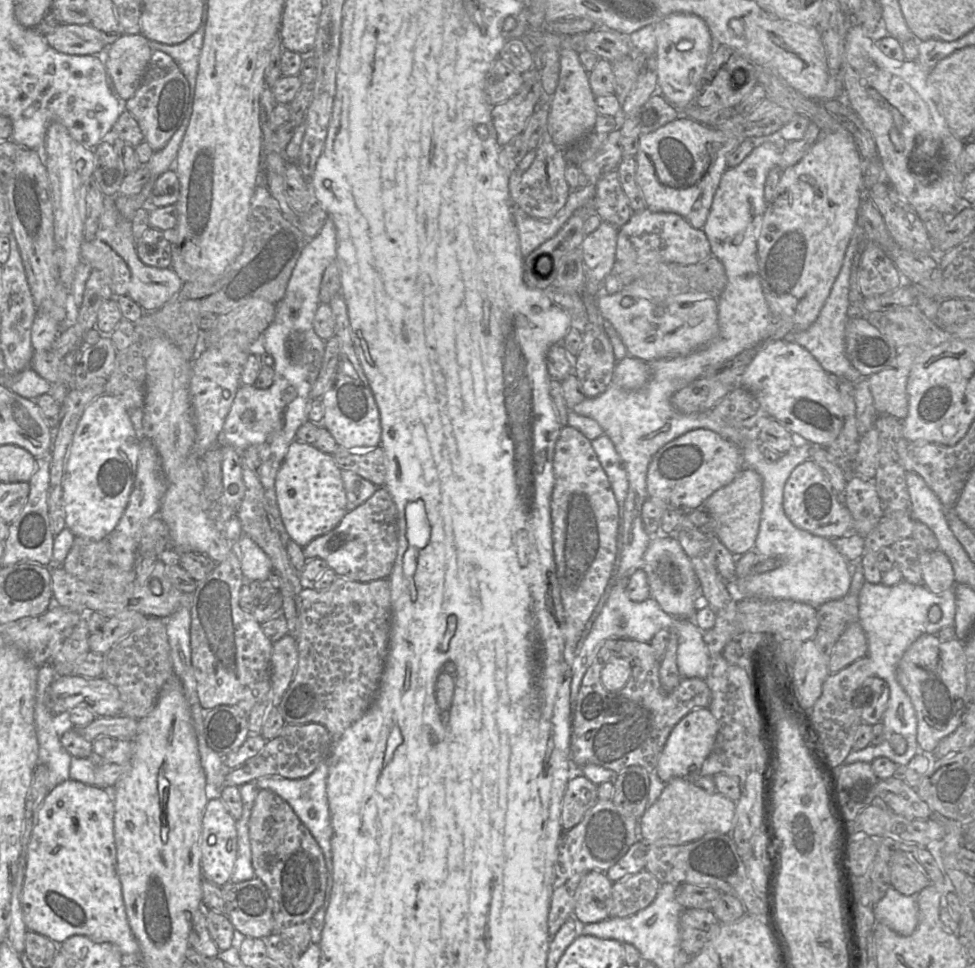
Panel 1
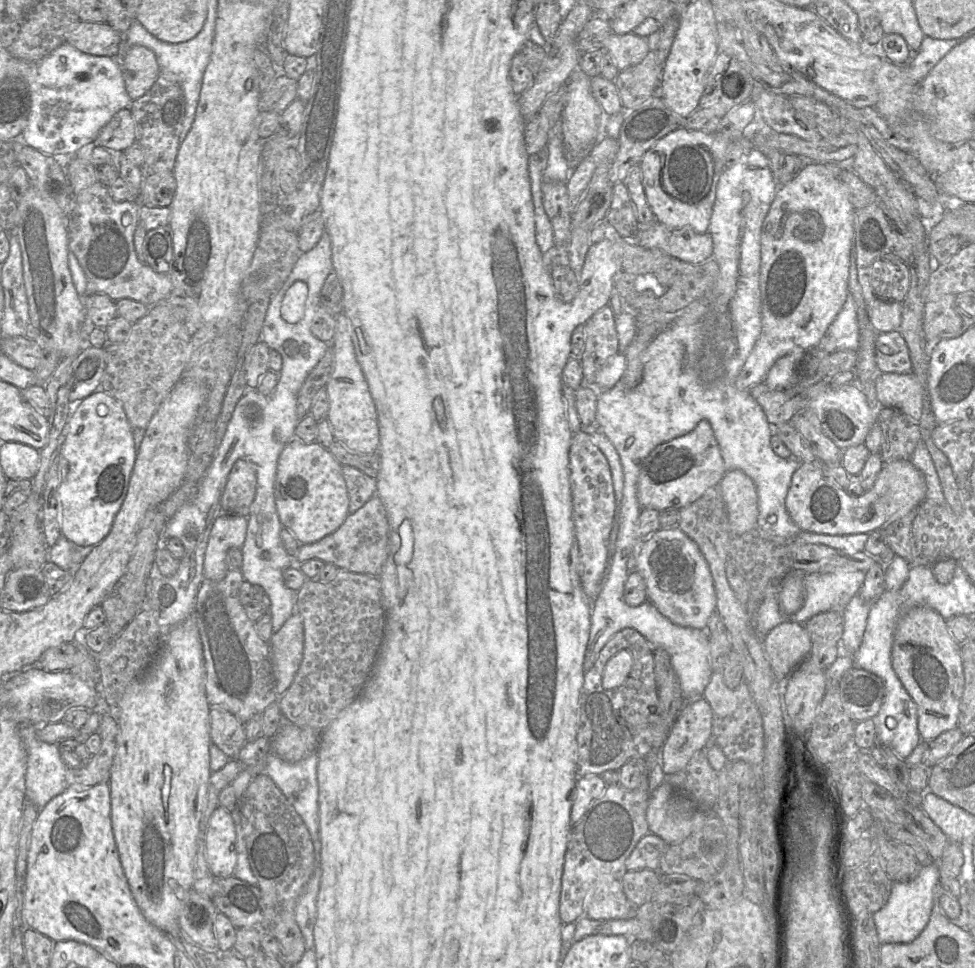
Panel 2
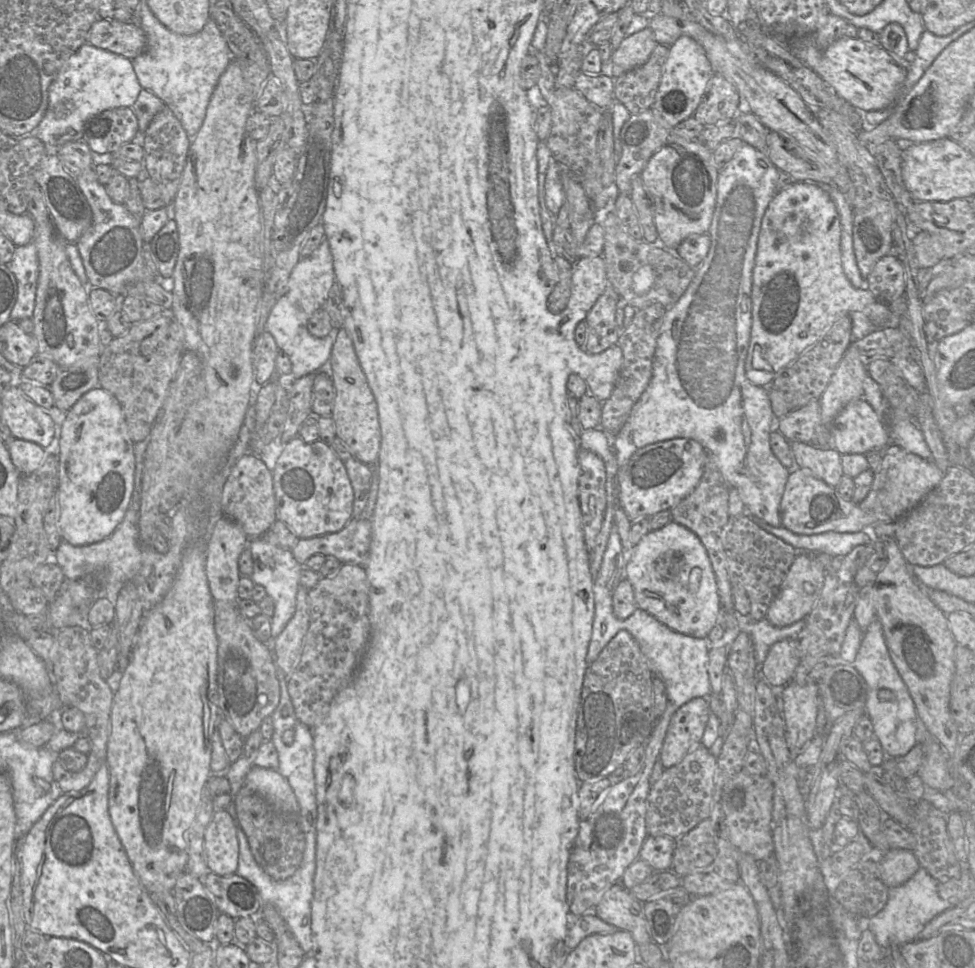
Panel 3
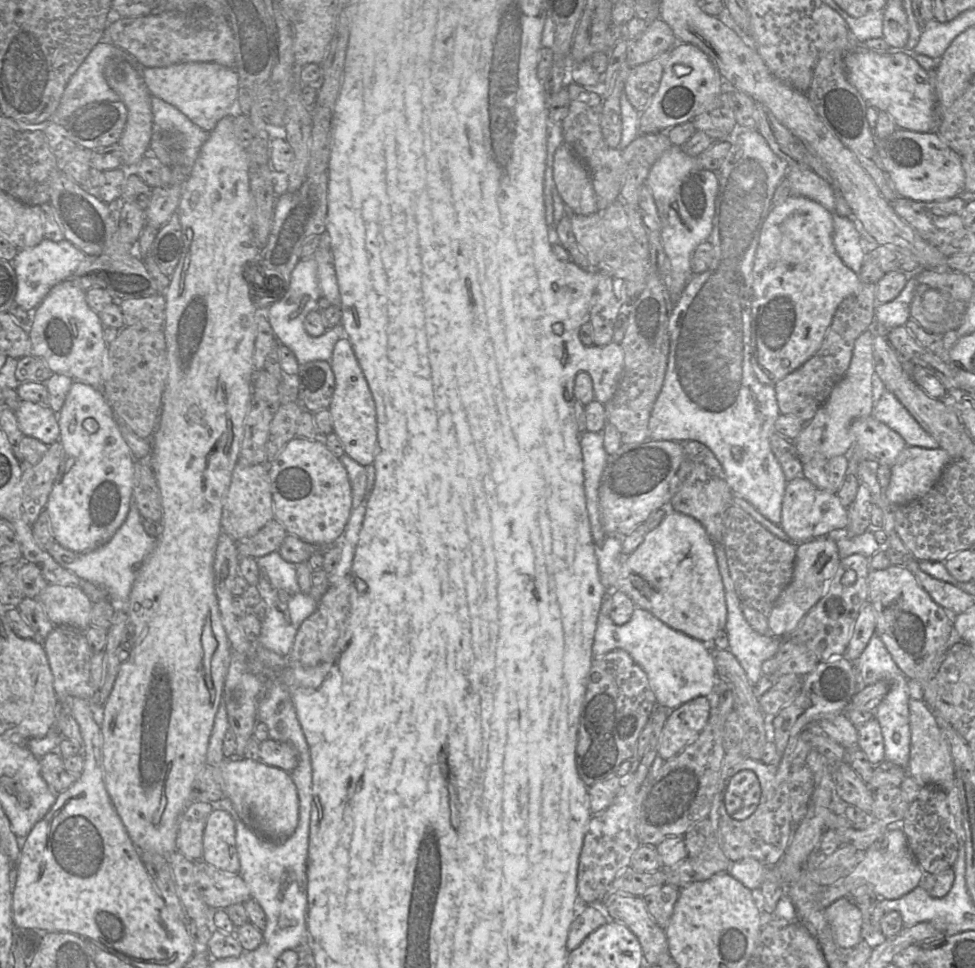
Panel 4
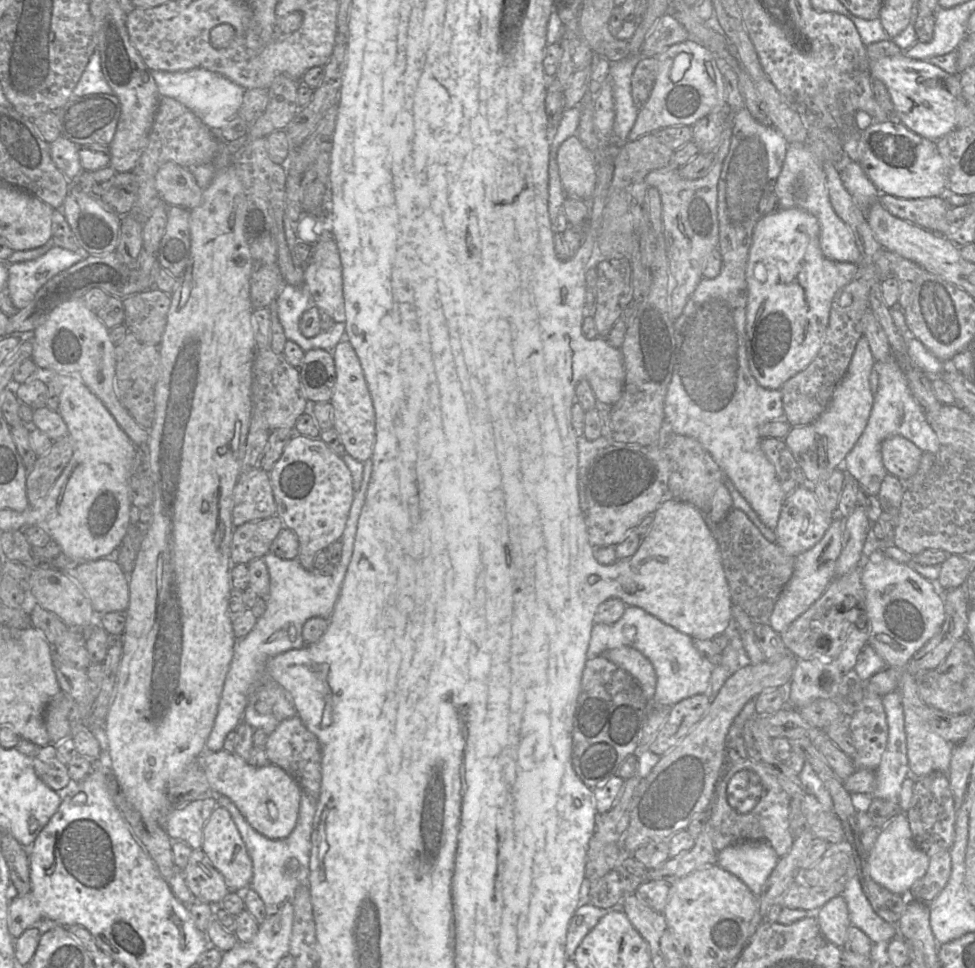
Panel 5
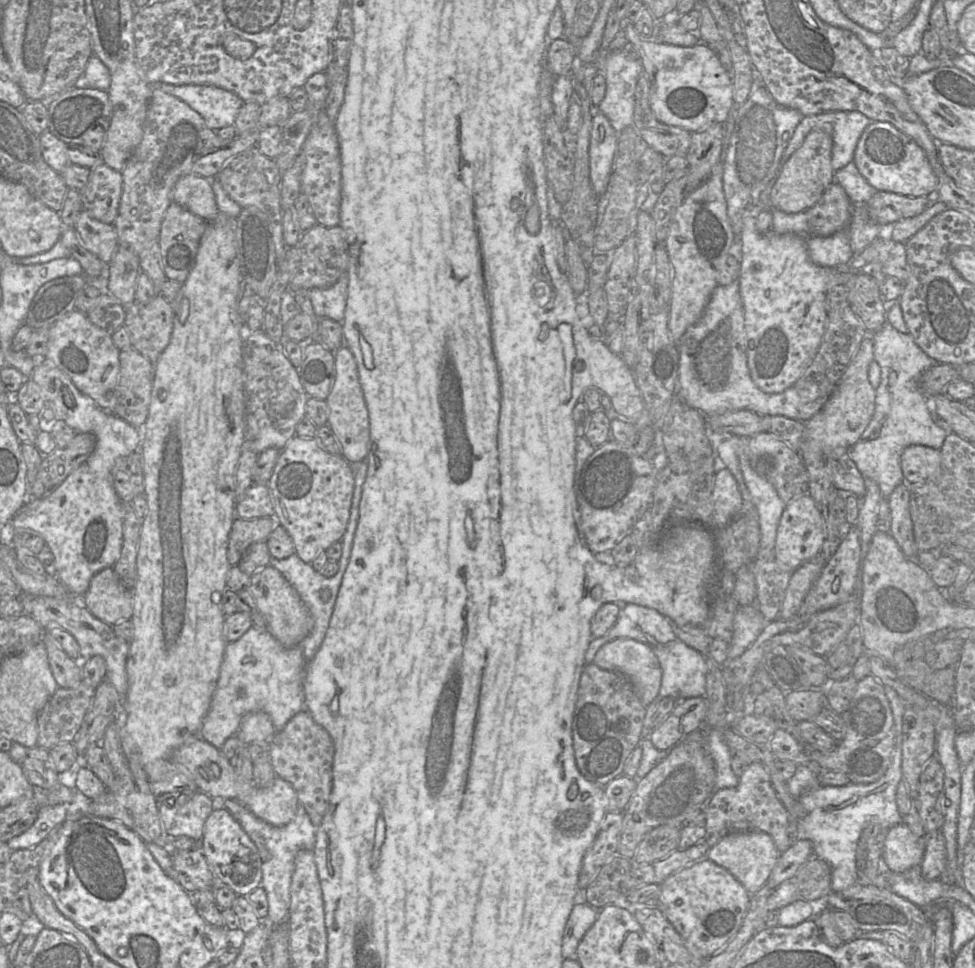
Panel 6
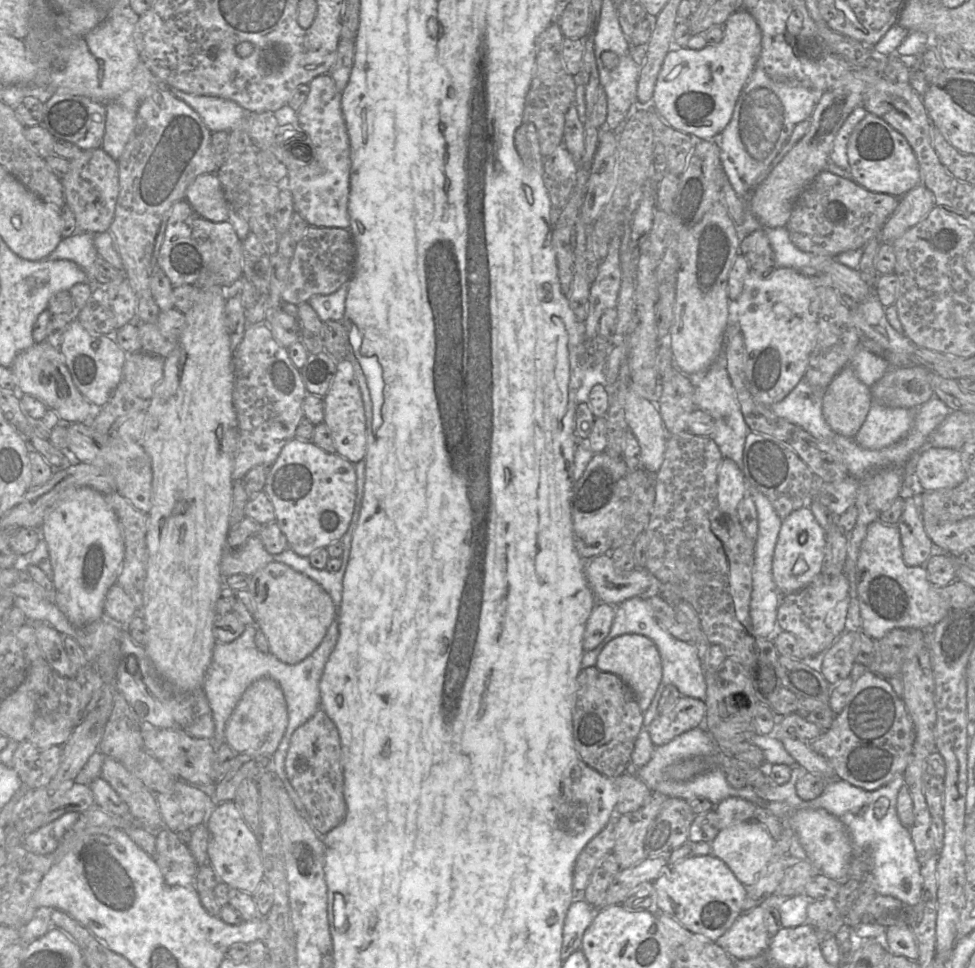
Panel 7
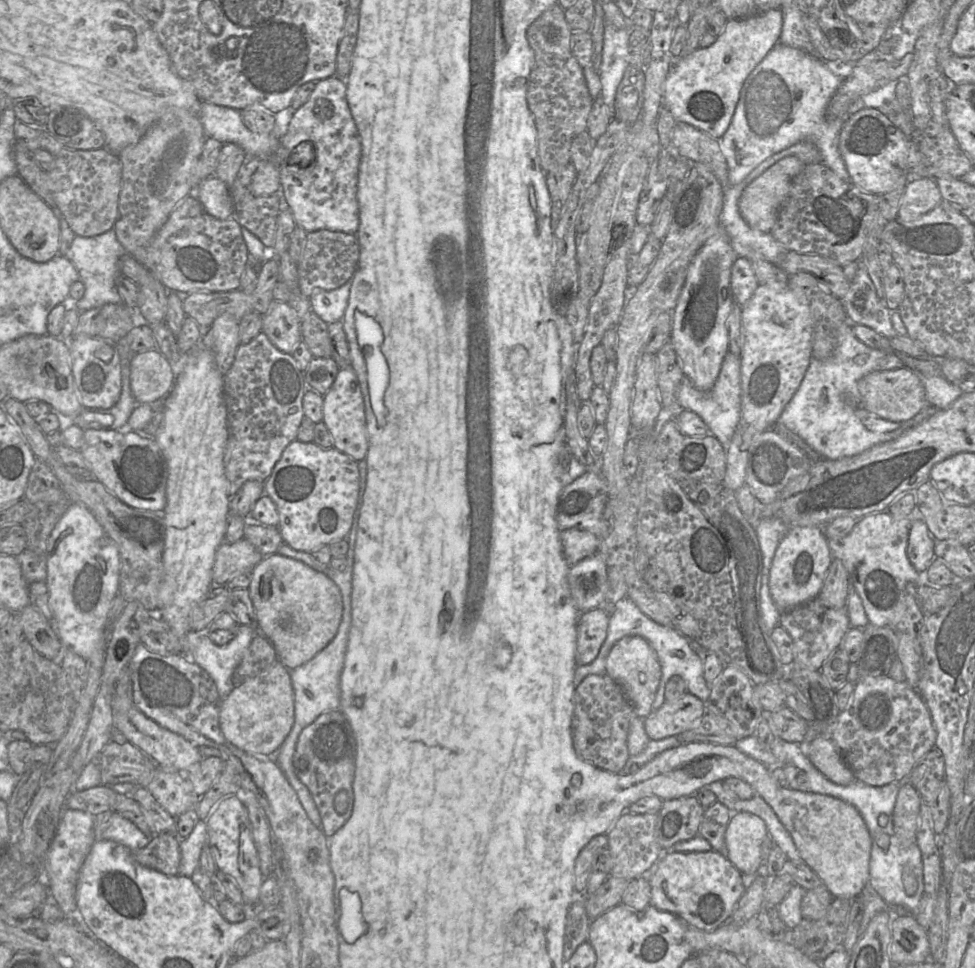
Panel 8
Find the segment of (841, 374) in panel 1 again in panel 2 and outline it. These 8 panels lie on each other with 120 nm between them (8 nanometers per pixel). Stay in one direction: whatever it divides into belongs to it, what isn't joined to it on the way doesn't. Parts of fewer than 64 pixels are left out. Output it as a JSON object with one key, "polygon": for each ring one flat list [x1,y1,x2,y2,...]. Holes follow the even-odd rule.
{"polygon":[[848,289,846,301,821,338,818,347,827,353,841,350,855,350,859,346,859,325,856,306]]}

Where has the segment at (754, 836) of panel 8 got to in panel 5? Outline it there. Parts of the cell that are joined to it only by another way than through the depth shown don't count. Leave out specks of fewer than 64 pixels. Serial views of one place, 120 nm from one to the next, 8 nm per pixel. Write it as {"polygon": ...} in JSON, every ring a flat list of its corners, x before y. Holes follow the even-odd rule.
{"polygon":[[743,841,718,852,716,864,736,876,758,896,778,859,766,841]]}

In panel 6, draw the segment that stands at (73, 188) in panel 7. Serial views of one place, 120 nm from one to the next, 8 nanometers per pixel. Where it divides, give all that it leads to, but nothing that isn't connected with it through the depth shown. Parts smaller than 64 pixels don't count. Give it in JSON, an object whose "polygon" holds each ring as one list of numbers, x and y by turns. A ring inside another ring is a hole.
{"polygon":[[104,162,89,169,86,185,78,190,82,209,100,222,113,224,122,195,122,173,113,170]]}

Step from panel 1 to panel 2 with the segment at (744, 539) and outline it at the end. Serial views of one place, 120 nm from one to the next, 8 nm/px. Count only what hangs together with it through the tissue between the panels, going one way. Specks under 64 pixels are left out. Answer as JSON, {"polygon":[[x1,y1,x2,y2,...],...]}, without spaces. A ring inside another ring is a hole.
{"polygon":[[739,469,727,470,718,488,726,505,731,535,757,526,758,495,753,480]]}

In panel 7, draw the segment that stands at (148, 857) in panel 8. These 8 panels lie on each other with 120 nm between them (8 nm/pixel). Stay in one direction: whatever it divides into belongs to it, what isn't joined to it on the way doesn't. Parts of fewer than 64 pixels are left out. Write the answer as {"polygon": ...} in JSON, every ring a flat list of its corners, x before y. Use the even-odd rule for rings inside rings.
{"polygon":[[167,828,155,832,156,850,151,856,169,885,195,885,199,865,187,845]]}

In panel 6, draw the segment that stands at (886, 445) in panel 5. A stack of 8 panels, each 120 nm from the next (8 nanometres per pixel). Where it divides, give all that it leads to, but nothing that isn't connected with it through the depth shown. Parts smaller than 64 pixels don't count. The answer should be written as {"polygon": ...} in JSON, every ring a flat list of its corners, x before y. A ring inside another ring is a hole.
{"polygon":[[923,445,906,447,900,458,904,481,908,485,926,483,939,469,940,464,940,450]]}

